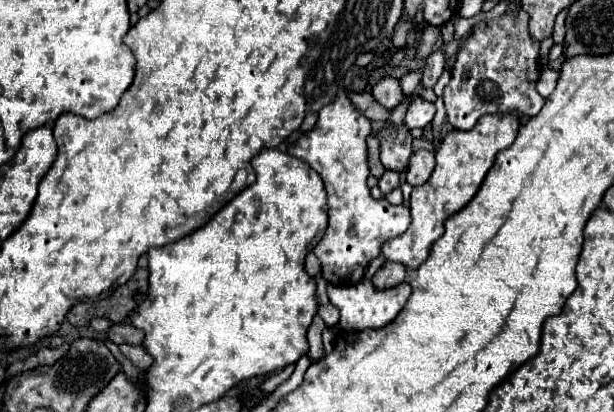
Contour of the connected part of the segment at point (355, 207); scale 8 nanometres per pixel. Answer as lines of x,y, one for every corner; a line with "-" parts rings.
340,86
336,100
320,110
318,124
290,148
292,156
308,162
324,180
324,188
328,192
328,218
330,218
330,222
328,222
328,228
326,228
320,244
314,248
314,254
322,264
322,276
326,278
326,282
336,284
336,286
358,284
364,278
368,264
380,256
380,246
386,240
404,234
410,226
410,210
406,206
392,206
384,198
374,200
370,196
370,188
366,186
366,178
370,172
366,138
370,134
372,134
372,122
358,108
354,108
352,100
348,98
348,92

